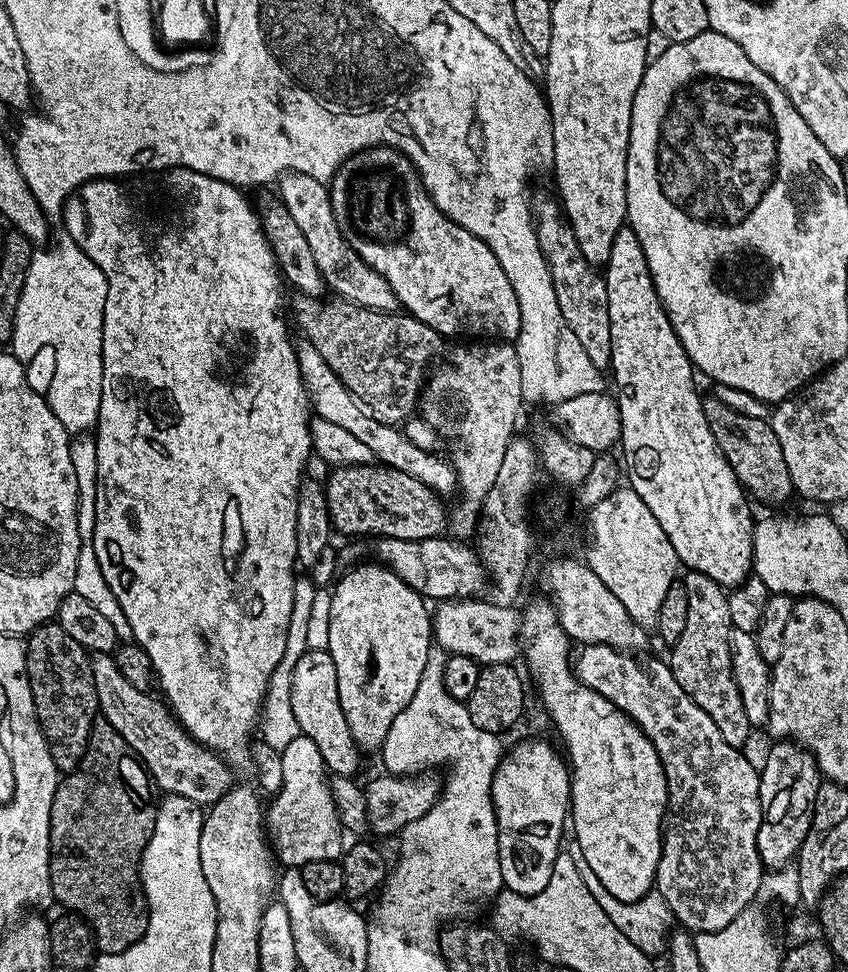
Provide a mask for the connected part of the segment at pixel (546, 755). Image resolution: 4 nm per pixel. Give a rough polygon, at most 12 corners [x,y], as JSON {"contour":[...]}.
{"contour":[[544,740],[501,755],[492,801],[504,888],[546,890],[572,774]]}

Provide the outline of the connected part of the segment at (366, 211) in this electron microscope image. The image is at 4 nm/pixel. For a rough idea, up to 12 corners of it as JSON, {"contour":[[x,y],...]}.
{"contour":[[390,166],[331,180],[341,236],[441,337],[515,341],[494,250],[441,216],[378,216]]}

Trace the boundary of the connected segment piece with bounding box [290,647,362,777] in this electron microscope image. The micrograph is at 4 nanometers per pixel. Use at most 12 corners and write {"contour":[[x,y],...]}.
{"contour":[[327,650],[304,652],[290,686],[300,735],[332,776],[355,777],[362,749]]}

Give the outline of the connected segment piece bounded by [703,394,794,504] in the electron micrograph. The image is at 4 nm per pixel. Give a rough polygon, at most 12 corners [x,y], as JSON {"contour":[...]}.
{"contour":[[703,401],[718,450],[751,497],[793,499],[771,423]]}

